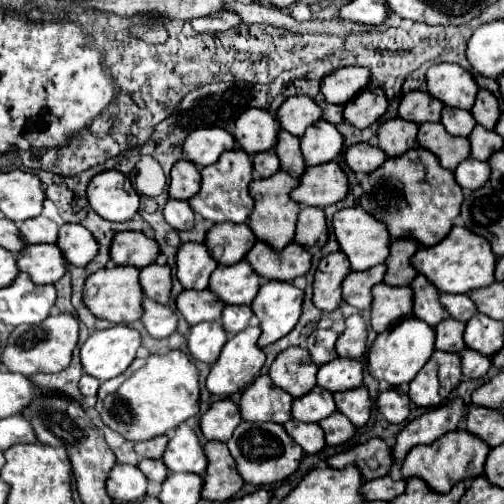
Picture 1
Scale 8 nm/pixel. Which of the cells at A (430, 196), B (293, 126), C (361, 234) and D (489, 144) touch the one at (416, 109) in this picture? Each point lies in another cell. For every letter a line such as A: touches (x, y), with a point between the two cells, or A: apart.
A: apart
B: apart
C: apart
D: apart

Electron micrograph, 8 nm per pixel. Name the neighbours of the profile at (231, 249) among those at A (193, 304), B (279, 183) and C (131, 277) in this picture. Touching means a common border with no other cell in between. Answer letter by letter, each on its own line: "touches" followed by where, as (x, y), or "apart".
A: apart
B: touches (252, 230)
C: apart

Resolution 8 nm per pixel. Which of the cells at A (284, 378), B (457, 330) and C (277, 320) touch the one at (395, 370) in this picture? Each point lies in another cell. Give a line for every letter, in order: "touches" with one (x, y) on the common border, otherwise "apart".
A: apart
B: touches (435, 338)
C: apart

